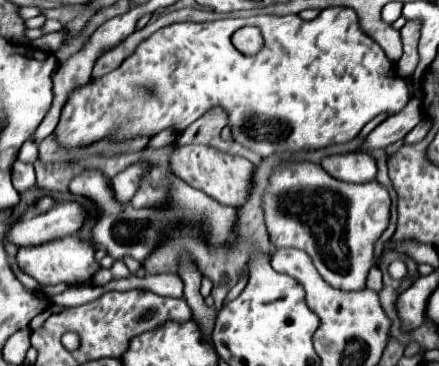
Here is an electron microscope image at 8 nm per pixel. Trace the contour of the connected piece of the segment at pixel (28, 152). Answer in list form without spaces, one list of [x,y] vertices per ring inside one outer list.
[[[29,137],[25,141],[25,145],[19,151],[19,159],[25,163],[35,163],[37,161],[37,141],[33,137]]]

